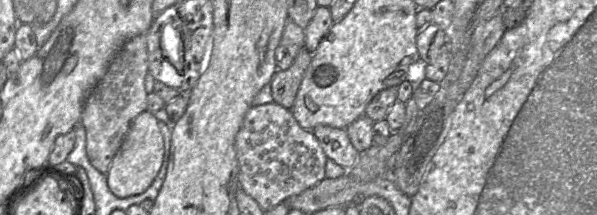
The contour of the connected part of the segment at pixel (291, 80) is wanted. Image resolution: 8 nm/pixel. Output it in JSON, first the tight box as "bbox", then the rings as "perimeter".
{"bbox":[270,47,312,109],"perimeter":[[[303,47],[287,70],[276,70],[270,83],[274,102],[291,109],[311,59],[312,53]]]}

